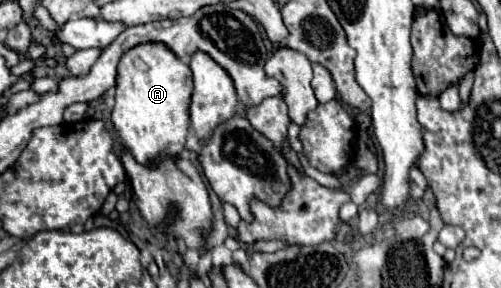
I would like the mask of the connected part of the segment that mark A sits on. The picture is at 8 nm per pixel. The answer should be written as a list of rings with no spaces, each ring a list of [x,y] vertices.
[[[145,42],[123,54],[117,68],[111,120],[137,162],[153,164],[157,158],[179,156],[185,150],[191,92],[191,68],[183,64],[167,44]]]

